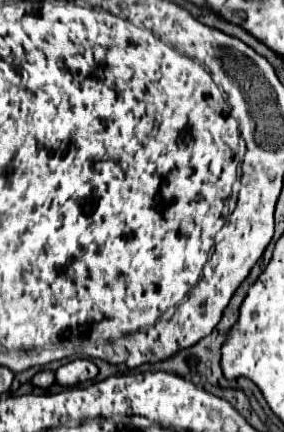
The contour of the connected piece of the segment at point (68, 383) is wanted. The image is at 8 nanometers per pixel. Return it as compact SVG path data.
M75 359L57 369L57 383L63 387L75 387L79 383L95 379L97 373L99 369L91 359Z

